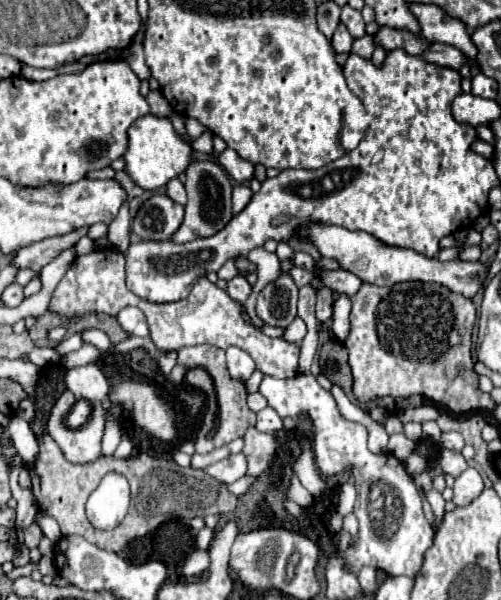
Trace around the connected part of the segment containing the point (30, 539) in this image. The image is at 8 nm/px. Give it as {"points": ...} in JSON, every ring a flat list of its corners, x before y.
{"points":[[35,522,32,523,28,528,24,530,24,537,25,537,24,544,29,549,38,547,38,544,42,537,41,528]]}

